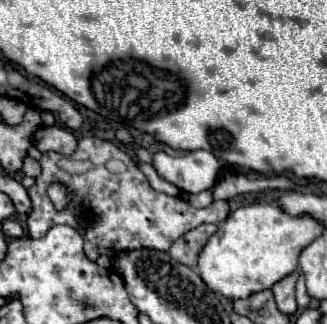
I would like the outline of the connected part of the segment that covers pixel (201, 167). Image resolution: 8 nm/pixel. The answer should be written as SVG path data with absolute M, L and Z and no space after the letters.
M194 150L182 156L156 152L152 166L164 180L190 194L196 194L200 190L212 190L218 182L222 168L218 158L208 150Z

